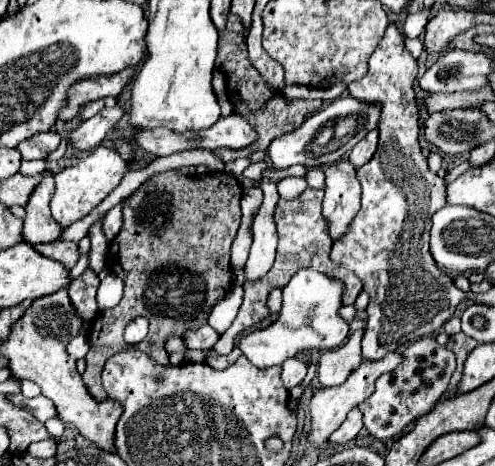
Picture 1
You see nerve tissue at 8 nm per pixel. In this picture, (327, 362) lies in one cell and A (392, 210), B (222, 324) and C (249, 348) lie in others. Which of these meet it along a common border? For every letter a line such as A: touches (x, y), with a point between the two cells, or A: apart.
A: touches (361, 345)
B: apart
C: touches (335, 348)

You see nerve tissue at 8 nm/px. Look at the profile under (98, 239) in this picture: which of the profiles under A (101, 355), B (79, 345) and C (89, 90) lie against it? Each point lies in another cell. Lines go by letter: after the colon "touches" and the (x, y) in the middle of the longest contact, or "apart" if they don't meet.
A: touches (107, 255)
B: apart
C: apart

